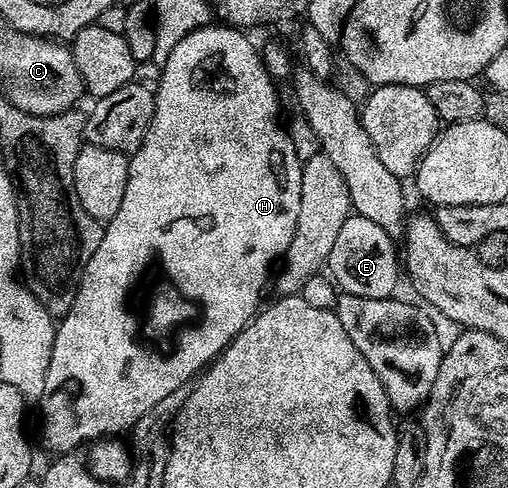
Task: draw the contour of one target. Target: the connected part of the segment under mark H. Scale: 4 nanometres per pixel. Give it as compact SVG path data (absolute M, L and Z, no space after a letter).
M212 22L206 28L185 34L185 38L173 46L169 58L161 66L160 72L163 73L159 76L159 88L154 89L153 122L149 122L145 142L141 142L138 150L129 157L129 182L125 182L125 198L121 198L121 207L115 217L106 221L101 246L93 250L93 258L89 258L85 266L73 306L69 306L55 329L53 354L49 358L49 370L45 370L45 390L37 398L39 420L43 423L43 440L52 448L52 453L71 452L96 440L130 433L141 414L157 406L161 398L173 394L173 390L190 385L260 311L259 299L263 291L269 288L273 269L286 252L293 238L293 230L297 230L303 166L297 158L297 150L293 150L293 142L287 137L284 121L279 121L279 92L275 89L277 80L263 64L260 49L255 49L247 36L250 35L246 31L234 26L220 26Z

